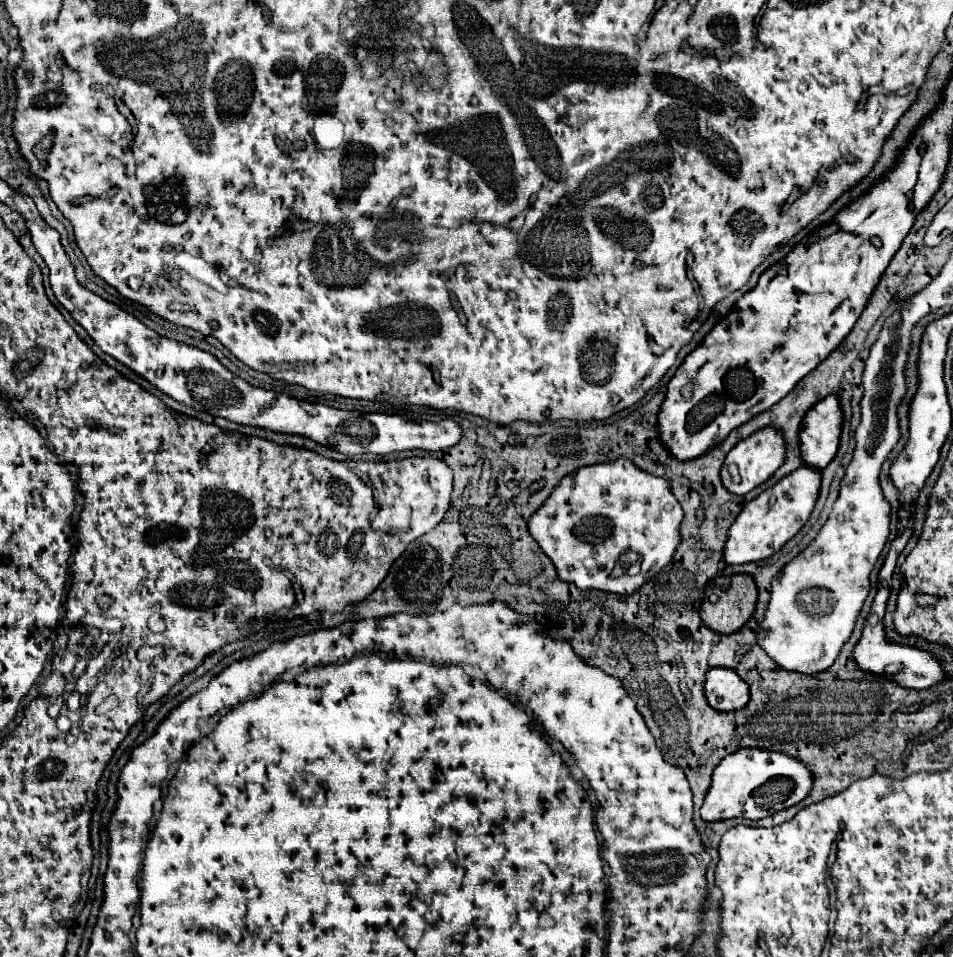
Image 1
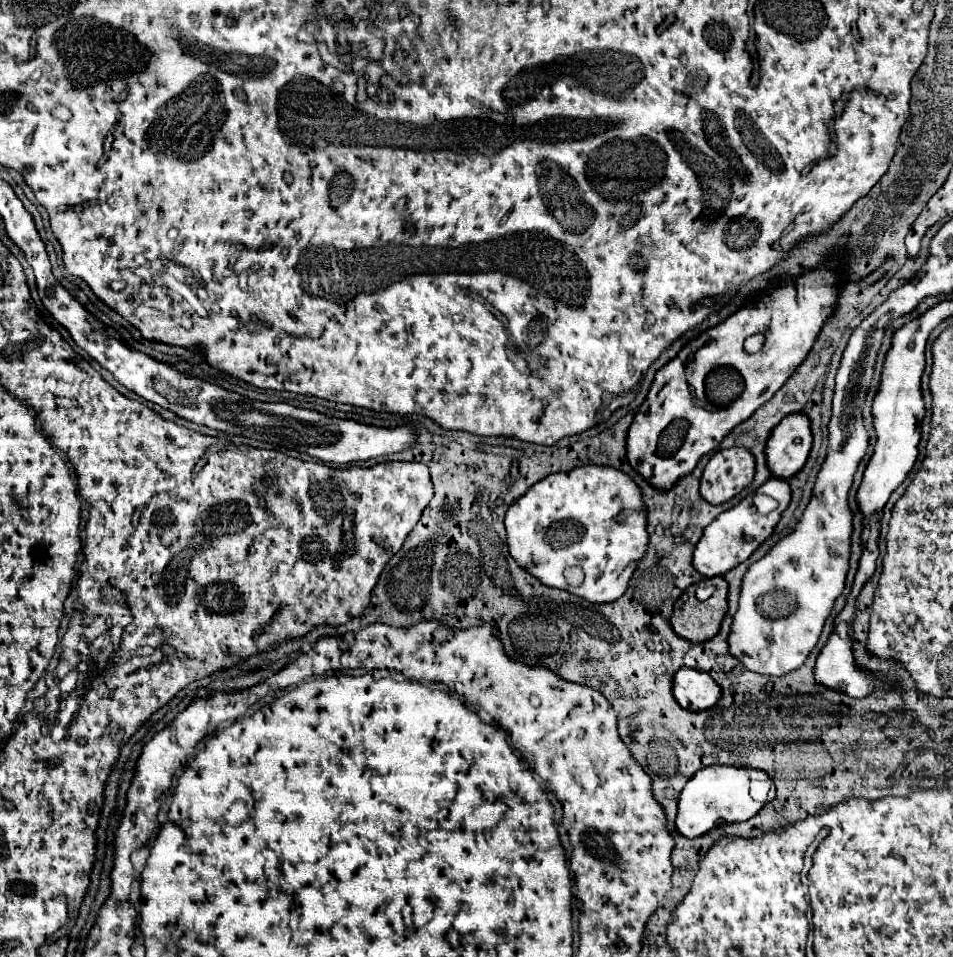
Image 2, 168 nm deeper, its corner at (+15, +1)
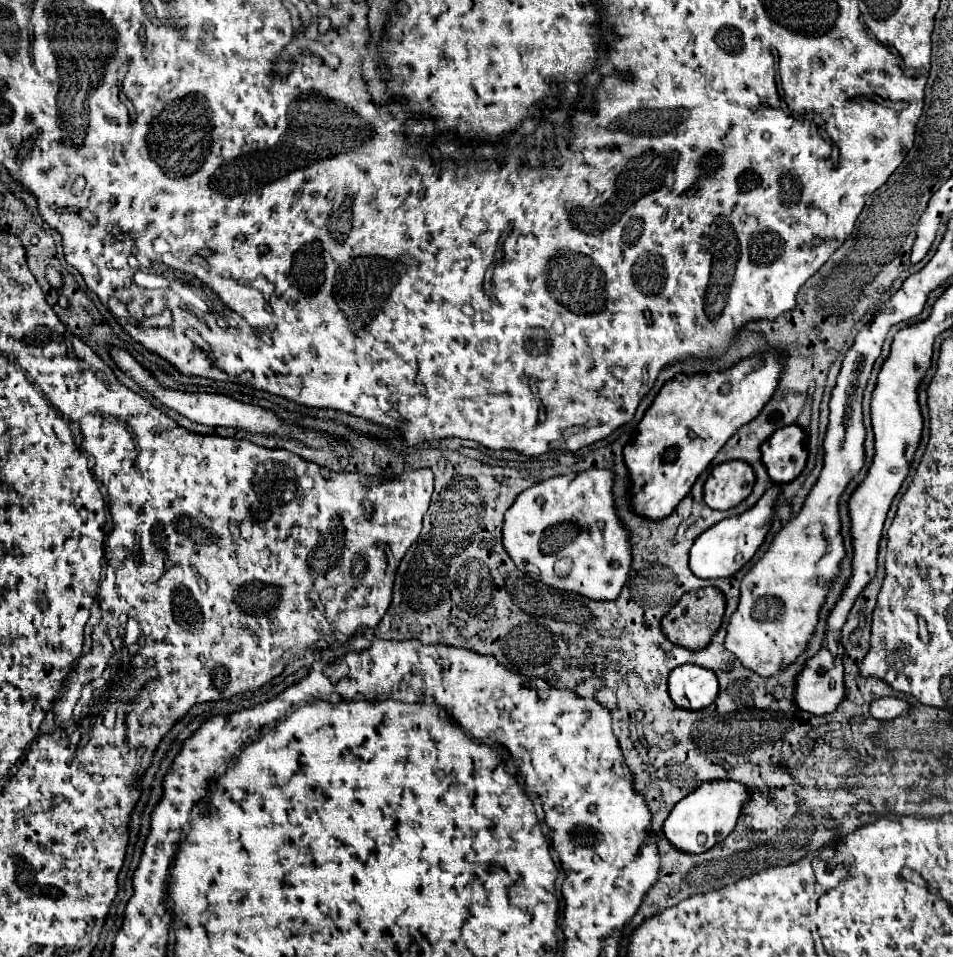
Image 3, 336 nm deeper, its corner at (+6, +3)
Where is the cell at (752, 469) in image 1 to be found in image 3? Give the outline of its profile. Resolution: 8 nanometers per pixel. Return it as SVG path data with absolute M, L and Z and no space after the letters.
M724 461L704 483L704 501L712 509L732 509L750 495L754 481L754 469L746 461Z

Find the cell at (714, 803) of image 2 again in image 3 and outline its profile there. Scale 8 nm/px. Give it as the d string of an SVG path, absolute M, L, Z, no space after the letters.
M706 781L674 805L668 819L664 821L664 833L674 847L686 853L708 851L714 843L726 839L726 835L732 833L750 799L752 791L738 781Z

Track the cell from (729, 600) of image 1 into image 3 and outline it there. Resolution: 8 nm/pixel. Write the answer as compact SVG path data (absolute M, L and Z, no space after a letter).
M702 587L702 589L694 589L686 595L682 595L682 599L676 603L676 607L670 609L670 613L662 619L662 631L666 633L666 637L672 643L678 643L686 649L698 651L702 647L706 647L712 639L712 635L718 631L720 623L722 623L722 615L726 609L726 597L718 587Z

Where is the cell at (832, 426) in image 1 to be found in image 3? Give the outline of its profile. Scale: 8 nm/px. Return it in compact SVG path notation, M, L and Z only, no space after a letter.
M800 425L782 427L762 443L762 461L774 483L794 481L806 465L806 431Z

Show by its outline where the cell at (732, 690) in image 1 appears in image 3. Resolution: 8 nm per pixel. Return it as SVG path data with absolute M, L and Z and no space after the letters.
M680 665L668 679L668 693L682 709L704 709L714 703L718 691L716 675L698 665Z

